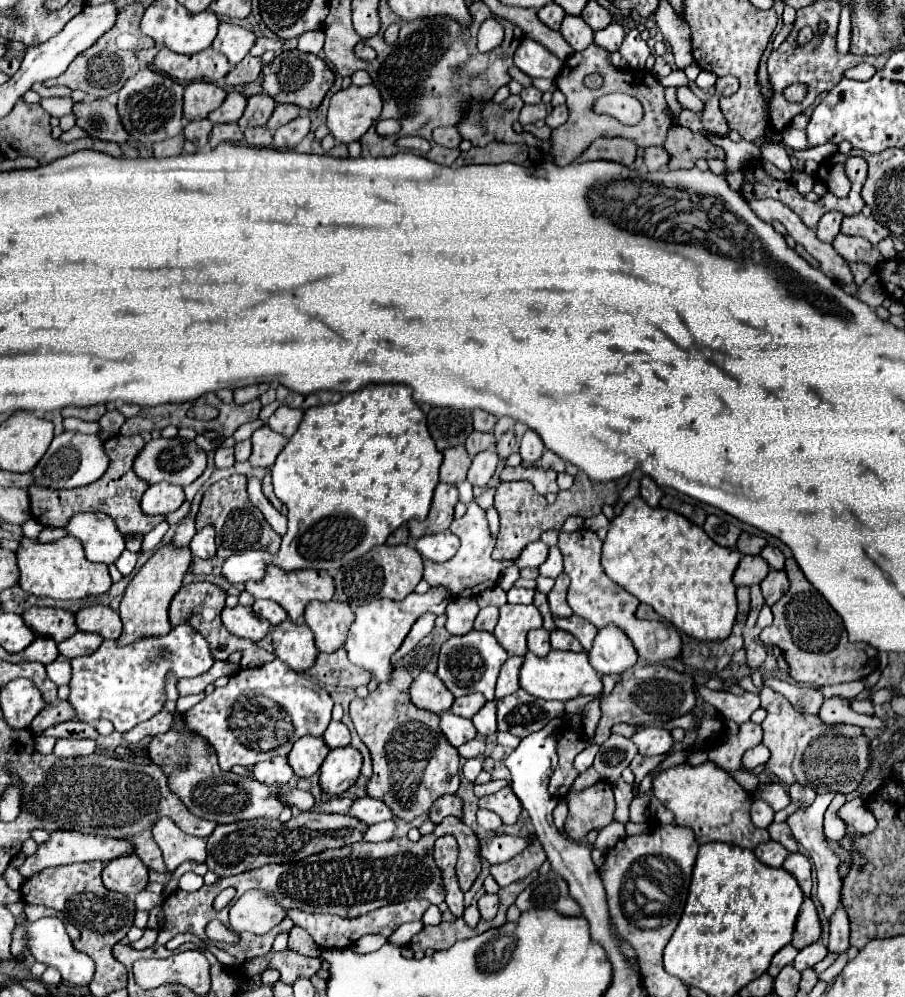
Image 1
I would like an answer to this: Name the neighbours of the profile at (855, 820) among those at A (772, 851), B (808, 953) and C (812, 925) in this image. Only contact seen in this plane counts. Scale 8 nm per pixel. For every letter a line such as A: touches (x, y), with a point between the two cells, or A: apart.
A: apart
B: apart
C: apart

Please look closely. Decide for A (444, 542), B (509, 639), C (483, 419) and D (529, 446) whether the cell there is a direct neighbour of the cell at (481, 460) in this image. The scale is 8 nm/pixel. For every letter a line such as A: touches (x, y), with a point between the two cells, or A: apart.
A: apart
B: apart
C: apart
D: apart

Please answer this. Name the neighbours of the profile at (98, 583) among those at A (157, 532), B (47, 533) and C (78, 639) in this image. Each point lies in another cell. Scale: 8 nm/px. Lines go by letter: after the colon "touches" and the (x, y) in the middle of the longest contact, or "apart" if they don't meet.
A: apart
B: touches (51, 541)
C: apart

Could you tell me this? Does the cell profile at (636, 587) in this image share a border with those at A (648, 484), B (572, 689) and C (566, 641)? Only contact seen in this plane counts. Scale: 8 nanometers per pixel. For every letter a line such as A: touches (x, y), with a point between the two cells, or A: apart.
A: touches (648, 503)
B: apart
C: apart

